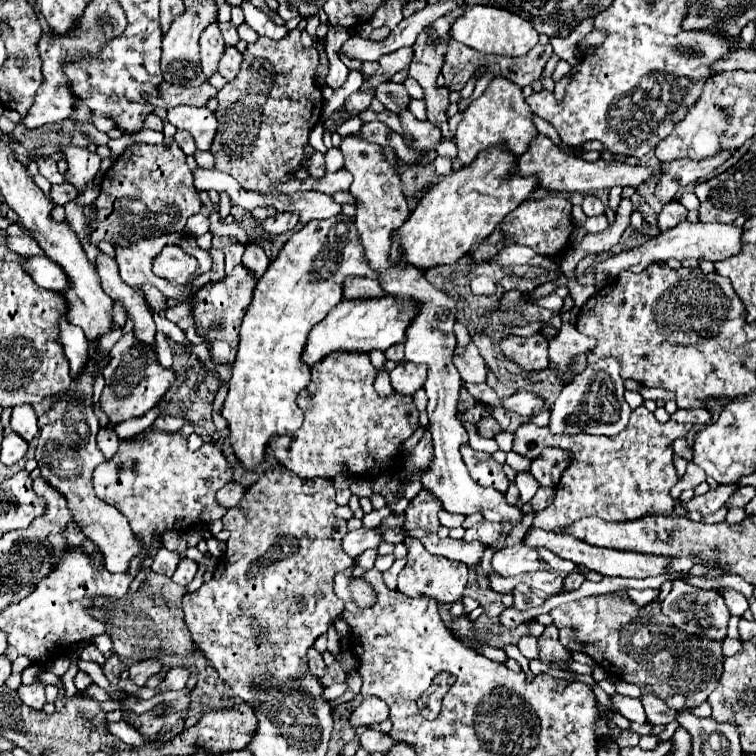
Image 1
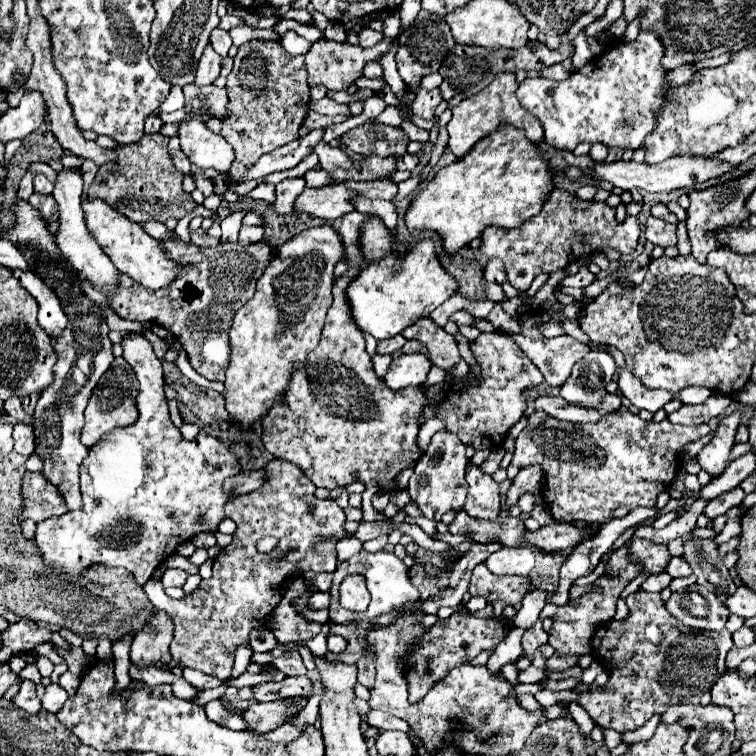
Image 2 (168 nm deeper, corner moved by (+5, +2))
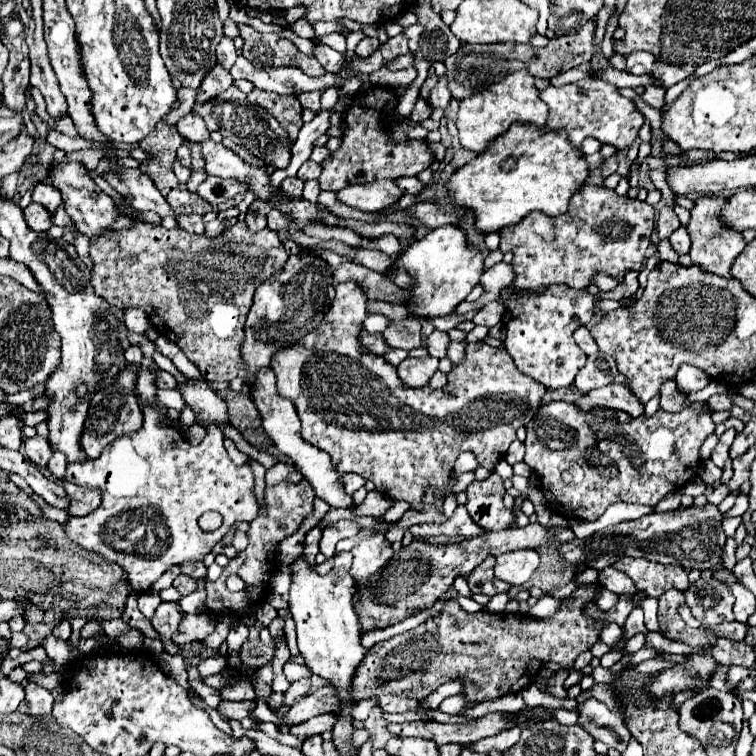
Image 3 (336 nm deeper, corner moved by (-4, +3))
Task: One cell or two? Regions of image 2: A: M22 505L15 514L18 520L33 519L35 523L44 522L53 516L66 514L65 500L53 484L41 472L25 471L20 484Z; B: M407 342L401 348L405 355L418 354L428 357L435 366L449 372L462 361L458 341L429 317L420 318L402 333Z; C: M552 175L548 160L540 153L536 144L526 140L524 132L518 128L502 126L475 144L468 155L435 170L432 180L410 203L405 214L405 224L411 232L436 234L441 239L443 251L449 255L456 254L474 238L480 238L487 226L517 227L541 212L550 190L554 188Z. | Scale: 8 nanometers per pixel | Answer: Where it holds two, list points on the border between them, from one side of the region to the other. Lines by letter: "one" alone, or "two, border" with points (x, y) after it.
A: one
B: two, border (407, 340), (416, 338), (427, 349), (428, 356)
C: one

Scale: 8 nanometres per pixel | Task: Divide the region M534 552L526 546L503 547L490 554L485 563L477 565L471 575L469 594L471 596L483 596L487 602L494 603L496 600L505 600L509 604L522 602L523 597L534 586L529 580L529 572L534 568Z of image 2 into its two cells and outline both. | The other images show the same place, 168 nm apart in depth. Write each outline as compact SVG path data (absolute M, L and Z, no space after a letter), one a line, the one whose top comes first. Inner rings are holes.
M526 545L503 547L490 554L485 566L493 575L528 576L534 568L534 554Z
M482 563L472 572L469 594L483 596L490 603L505 600L513 605L522 602L523 597L530 592L529 588L534 586L529 579L529 576L493 575Z

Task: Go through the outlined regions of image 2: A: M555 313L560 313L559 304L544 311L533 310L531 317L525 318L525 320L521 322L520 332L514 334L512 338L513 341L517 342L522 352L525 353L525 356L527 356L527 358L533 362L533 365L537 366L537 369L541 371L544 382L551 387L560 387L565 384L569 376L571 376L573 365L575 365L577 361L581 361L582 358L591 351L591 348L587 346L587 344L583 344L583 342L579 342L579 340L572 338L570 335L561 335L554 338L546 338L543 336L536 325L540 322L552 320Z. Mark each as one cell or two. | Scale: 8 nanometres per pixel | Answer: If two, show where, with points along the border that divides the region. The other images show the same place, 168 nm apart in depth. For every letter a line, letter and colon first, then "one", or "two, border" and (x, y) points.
A: one

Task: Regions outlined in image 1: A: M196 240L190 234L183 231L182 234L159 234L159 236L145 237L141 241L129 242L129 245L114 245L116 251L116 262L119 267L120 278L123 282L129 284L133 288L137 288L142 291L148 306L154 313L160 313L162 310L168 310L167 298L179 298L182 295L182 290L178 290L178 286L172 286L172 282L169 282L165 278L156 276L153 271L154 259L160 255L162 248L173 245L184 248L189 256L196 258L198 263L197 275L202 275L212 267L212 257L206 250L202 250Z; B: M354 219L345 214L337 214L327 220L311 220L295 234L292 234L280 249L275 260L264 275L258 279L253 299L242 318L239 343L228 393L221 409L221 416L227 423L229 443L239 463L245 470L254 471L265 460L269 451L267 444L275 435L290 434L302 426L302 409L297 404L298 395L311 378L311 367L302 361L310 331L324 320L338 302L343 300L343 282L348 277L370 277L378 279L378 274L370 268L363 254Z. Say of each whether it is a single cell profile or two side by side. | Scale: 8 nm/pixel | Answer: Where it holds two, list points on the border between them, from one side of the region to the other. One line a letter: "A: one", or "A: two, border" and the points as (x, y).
A: two, border (138, 288), (143, 284), (150, 284), (166, 299)
B: one

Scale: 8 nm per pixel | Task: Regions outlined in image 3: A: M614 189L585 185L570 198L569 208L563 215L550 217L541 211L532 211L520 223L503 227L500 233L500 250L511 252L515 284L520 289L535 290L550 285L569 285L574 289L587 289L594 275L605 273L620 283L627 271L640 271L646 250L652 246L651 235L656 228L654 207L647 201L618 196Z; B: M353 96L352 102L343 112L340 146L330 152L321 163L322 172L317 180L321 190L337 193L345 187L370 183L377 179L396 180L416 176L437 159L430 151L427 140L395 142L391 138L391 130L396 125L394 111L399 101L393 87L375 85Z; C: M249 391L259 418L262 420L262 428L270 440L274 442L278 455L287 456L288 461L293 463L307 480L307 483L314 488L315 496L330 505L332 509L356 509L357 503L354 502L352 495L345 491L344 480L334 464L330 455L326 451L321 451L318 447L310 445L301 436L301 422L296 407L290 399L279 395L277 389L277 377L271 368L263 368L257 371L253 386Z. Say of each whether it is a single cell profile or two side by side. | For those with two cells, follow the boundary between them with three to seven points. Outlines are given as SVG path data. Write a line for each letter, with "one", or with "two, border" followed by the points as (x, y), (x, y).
A: one
B: one
C: one

